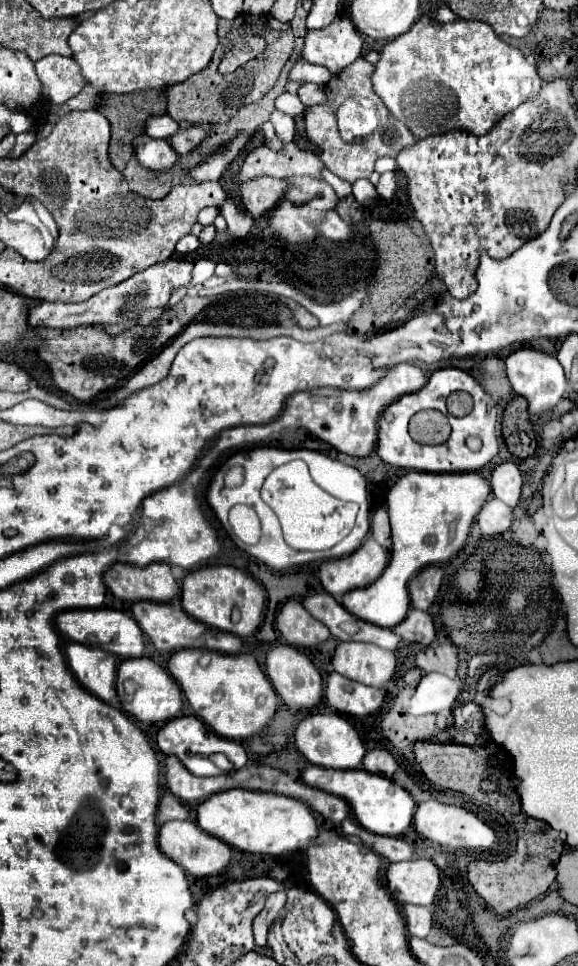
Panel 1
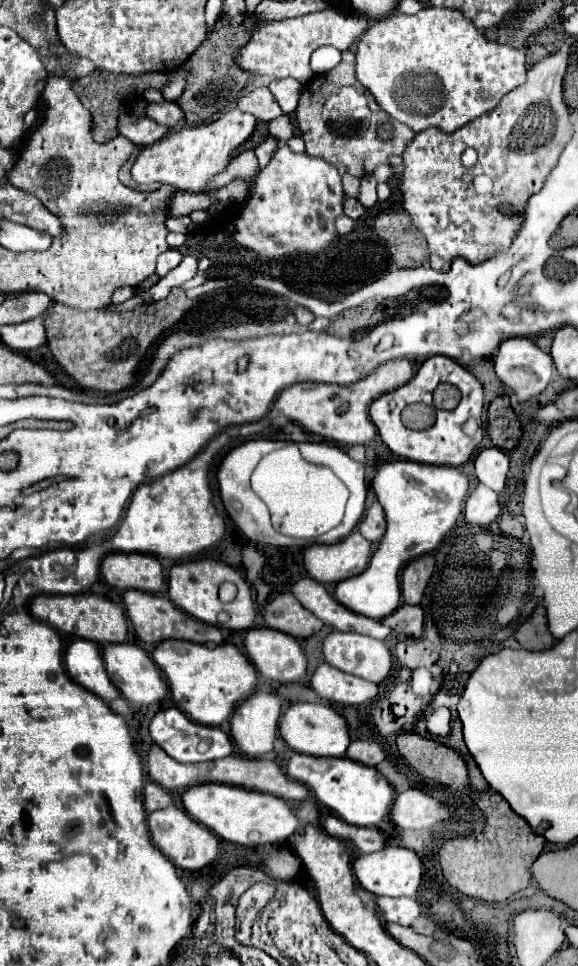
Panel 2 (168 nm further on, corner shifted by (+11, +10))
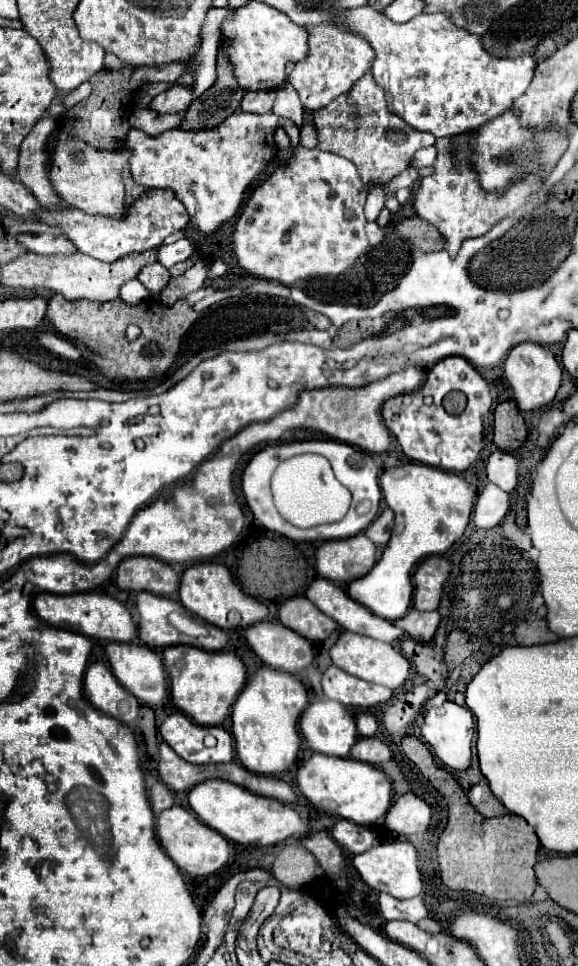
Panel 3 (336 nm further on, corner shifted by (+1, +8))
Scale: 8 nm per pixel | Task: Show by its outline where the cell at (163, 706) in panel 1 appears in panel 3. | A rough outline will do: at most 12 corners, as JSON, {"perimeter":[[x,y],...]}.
{"perimeter":[[108,643],[114,677],[142,703],[168,697],[162,659],[150,647]]}

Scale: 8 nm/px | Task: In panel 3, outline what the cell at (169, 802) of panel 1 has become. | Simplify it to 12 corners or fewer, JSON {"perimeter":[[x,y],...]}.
{"perimeter":[[164,783],[150,789],[154,813],[170,809],[174,795]]}

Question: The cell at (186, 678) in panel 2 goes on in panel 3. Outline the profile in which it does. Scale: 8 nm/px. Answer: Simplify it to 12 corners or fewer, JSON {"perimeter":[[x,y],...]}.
{"perimeter":[[164,649],[174,705],[220,725],[248,673],[236,653]]}

